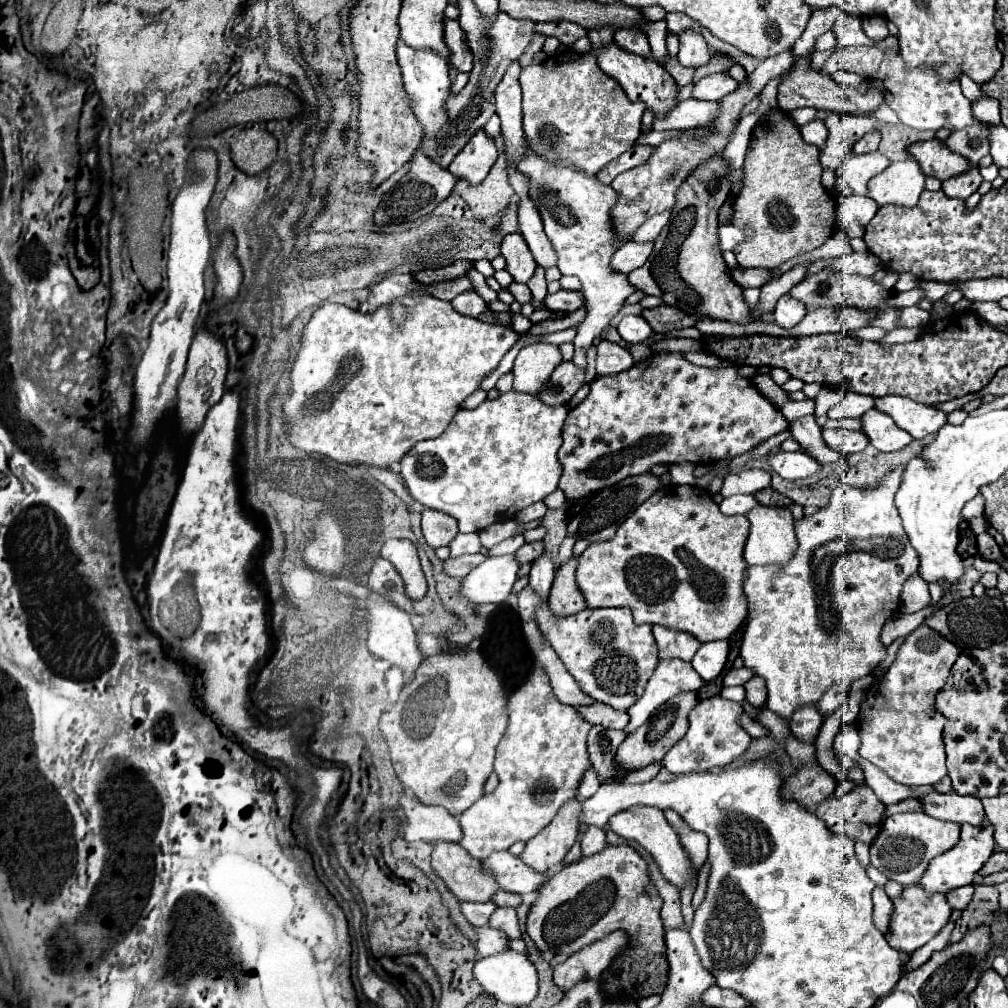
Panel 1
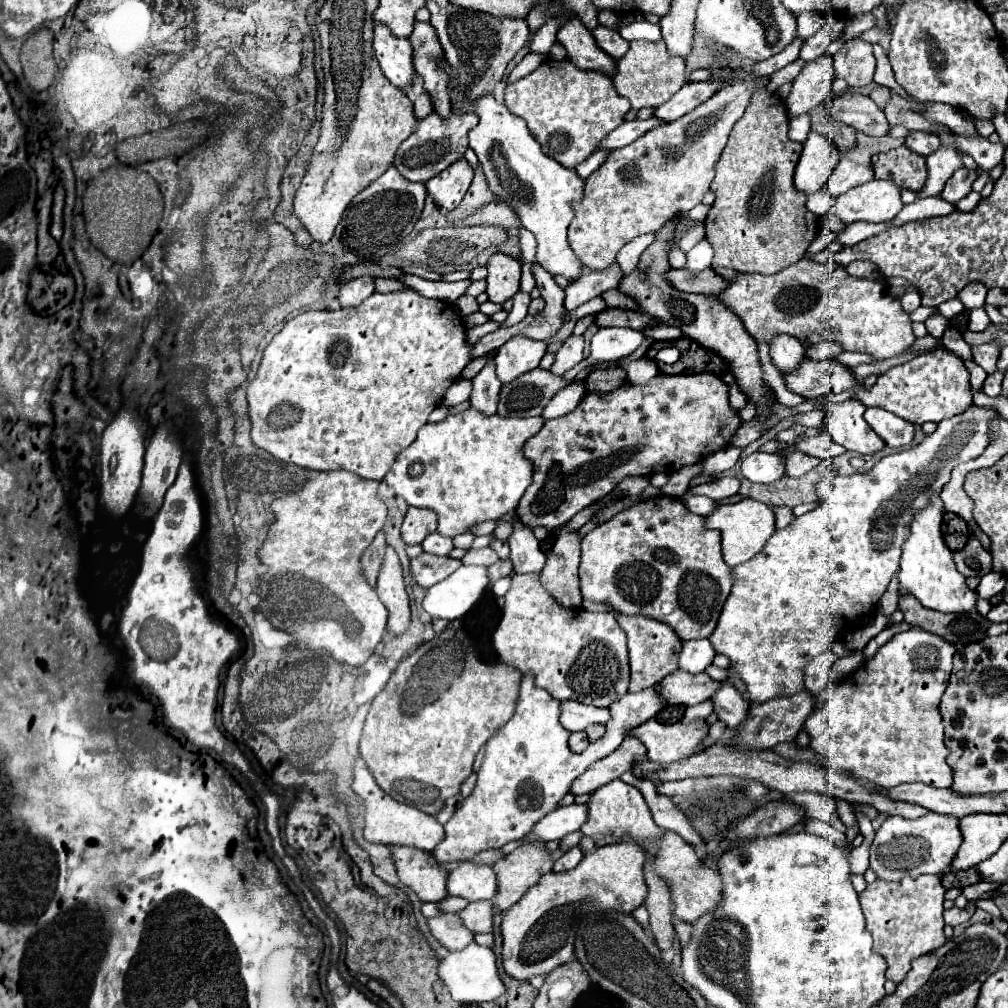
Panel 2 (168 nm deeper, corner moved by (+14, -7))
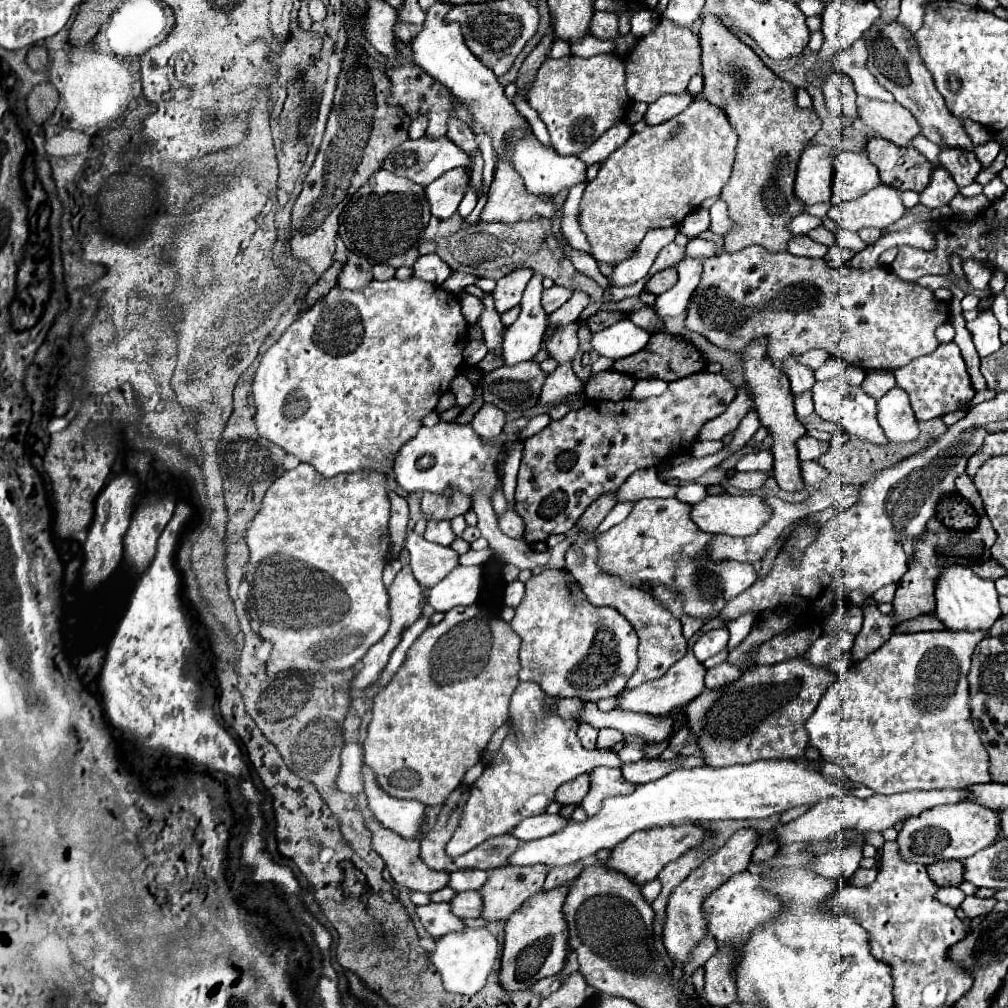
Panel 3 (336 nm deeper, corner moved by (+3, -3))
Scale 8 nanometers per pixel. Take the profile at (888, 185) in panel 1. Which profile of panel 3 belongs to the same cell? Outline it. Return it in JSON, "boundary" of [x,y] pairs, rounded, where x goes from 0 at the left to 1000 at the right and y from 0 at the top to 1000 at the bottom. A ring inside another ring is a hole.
{"boundary":[[[872,183],[868,188],[862,188],[850,198],[824,204],[822,216],[844,230],[854,226],[880,226],[888,222],[898,210],[892,192],[894,188]]]}

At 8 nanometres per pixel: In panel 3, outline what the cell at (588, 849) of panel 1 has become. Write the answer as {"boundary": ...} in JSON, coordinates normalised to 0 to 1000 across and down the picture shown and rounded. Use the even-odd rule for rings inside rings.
{"boundary":[[[574,855],[574,859],[557,859],[557,861],[545,863],[541,877],[539,877],[539,883],[543,885],[543,883],[551,883],[551,881],[566,877],[574,869],[576,863],[578,863],[578,855]]]}

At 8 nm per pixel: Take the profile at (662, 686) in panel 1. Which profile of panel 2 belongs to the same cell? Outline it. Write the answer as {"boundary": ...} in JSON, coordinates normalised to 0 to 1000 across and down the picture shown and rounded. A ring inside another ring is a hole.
{"boundary":[[[518,669],[516,687],[512,694],[510,710],[496,722],[496,726],[484,734],[480,742],[480,754],[474,764],[474,778],[470,786],[458,796],[456,804],[440,817],[442,831],[429,845],[437,855],[460,855],[468,853],[480,843],[494,843],[504,835],[522,831],[528,821],[546,806],[556,800],[556,794],[565,786],[567,776],[581,766],[585,758],[607,748],[621,732],[623,724],[649,712],[661,694],[651,681],[641,685],[619,688],[605,700],[607,712],[603,714],[601,728],[587,736],[581,746],[569,748],[563,742],[565,726],[556,718],[556,696],[542,685],[530,679],[528,669]]]}

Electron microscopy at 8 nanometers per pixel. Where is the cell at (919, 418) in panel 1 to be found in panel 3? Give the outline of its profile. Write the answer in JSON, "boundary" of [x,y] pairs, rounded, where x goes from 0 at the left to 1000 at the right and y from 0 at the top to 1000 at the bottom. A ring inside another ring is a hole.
{"boundary":[[[894,385],[882,387],[870,399],[870,417],[884,438],[906,438],[912,433],[910,415],[904,407],[900,389]]]}

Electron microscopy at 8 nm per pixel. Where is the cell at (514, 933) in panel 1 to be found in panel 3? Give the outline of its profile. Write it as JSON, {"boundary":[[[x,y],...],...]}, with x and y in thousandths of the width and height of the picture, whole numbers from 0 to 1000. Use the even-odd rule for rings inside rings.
{"boundary":[[[461,883],[461,885],[451,887],[447,891],[445,899],[447,899],[447,905],[455,911],[475,911],[475,903],[479,901],[475,885],[469,885],[469,883]]]}

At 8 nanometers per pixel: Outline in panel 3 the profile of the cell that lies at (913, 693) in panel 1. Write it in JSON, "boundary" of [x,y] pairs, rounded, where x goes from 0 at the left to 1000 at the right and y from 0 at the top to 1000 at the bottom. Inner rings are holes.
{"boundary":[[[904,627],[904,629],[886,629],[876,641],[872,641],[864,651],[860,651],[854,657],[848,657],[844,665],[838,669],[830,671],[830,675],[820,683],[818,690],[814,692],[811,704],[807,710],[801,714],[799,722],[803,726],[803,738],[814,746],[816,754],[826,754],[830,756],[840,772],[844,776],[854,776],[860,782],[864,782],[870,788],[890,788],[890,786],[900,786],[900,784],[932,784],[932,782],[959,782],[967,778],[977,778],[983,776],[983,756],[977,740],[973,738],[971,728],[963,720],[963,700],[961,700],[961,661],[949,661],[949,657],[963,657],[963,649],[969,641],[971,635],[975,635],[977,629],[971,627]]]}

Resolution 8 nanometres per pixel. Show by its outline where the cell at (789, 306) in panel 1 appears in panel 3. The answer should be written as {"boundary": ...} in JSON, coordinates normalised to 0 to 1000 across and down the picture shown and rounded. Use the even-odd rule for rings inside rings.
{"boundary":[[[785,353],[785,355],[779,355],[775,361],[775,367],[779,367],[783,379],[785,379],[785,391],[787,393],[793,393],[801,387],[805,387],[805,383],[809,381],[809,375],[807,375],[807,367],[793,361],[791,359],[791,353]]]}

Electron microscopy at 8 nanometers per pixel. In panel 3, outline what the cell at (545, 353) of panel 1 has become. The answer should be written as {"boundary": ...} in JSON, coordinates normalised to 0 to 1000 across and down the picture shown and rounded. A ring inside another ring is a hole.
{"boundary":[[[529,272],[519,290],[517,312],[499,333],[497,343],[503,363],[527,357],[537,345],[543,323],[543,312],[537,304],[537,290],[539,290],[537,278],[539,278],[537,272]]]}

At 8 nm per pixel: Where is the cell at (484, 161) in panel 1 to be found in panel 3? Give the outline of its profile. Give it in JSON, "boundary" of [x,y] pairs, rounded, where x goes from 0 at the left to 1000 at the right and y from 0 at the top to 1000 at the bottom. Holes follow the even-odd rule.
{"boundary":[[[459,167],[445,169],[443,173],[436,175],[432,181],[428,181],[422,187],[422,196],[428,206],[428,214],[436,218],[443,218],[455,204],[457,196],[461,194],[465,183],[463,173],[459,173]]]}

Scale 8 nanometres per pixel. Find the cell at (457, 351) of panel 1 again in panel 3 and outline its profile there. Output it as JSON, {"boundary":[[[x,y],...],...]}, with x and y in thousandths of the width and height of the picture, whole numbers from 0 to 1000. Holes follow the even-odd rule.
{"boundary":[[[388,276],[384,280],[370,278],[360,288],[340,288],[336,284],[330,284],[326,288],[326,292],[322,292],[316,300],[313,300],[307,308],[303,308],[259,355],[259,361],[257,361],[253,377],[251,377],[251,393],[253,393],[253,403],[255,403],[253,417],[255,417],[257,433],[273,438],[283,448],[295,452],[299,458],[309,460],[322,474],[330,474],[332,470],[338,470],[338,468],[352,468],[356,464],[372,466],[378,470],[386,468],[390,464],[390,456],[392,456],[396,444],[414,431],[414,427],[418,425],[418,415],[424,413],[426,409],[430,409],[438,391],[445,387],[447,377],[451,375],[453,367],[457,365],[461,335],[455,333],[455,325],[459,325],[459,323],[463,323],[463,319],[457,312],[455,296],[451,292],[439,288],[438,284],[416,278],[416,276],[406,276],[406,278]]]}

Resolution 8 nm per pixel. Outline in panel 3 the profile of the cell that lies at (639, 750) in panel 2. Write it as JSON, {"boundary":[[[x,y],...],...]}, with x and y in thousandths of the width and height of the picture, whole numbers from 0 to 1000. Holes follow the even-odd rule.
{"boundary":[[[582,768],[566,774],[566,776],[561,776],[553,782],[551,786],[551,796],[555,796],[557,800],[561,798],[574,798],[580,788],[582,788],[582,782],[584,782],[584,774],[582,774]]]}

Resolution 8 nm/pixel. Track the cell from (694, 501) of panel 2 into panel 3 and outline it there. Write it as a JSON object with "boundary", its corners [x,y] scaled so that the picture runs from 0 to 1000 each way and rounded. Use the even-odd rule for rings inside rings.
{"boundary":[[[686,478],[686,480],[680,480],[680,482],[676,480],[674,486],[672,486],[672,490],[670,490],[670,494],[674,494],[680,500],[689,500],[689,498],[697,496],[699,492],[701,492],[699,482],[695,482],[691,478]]]}

